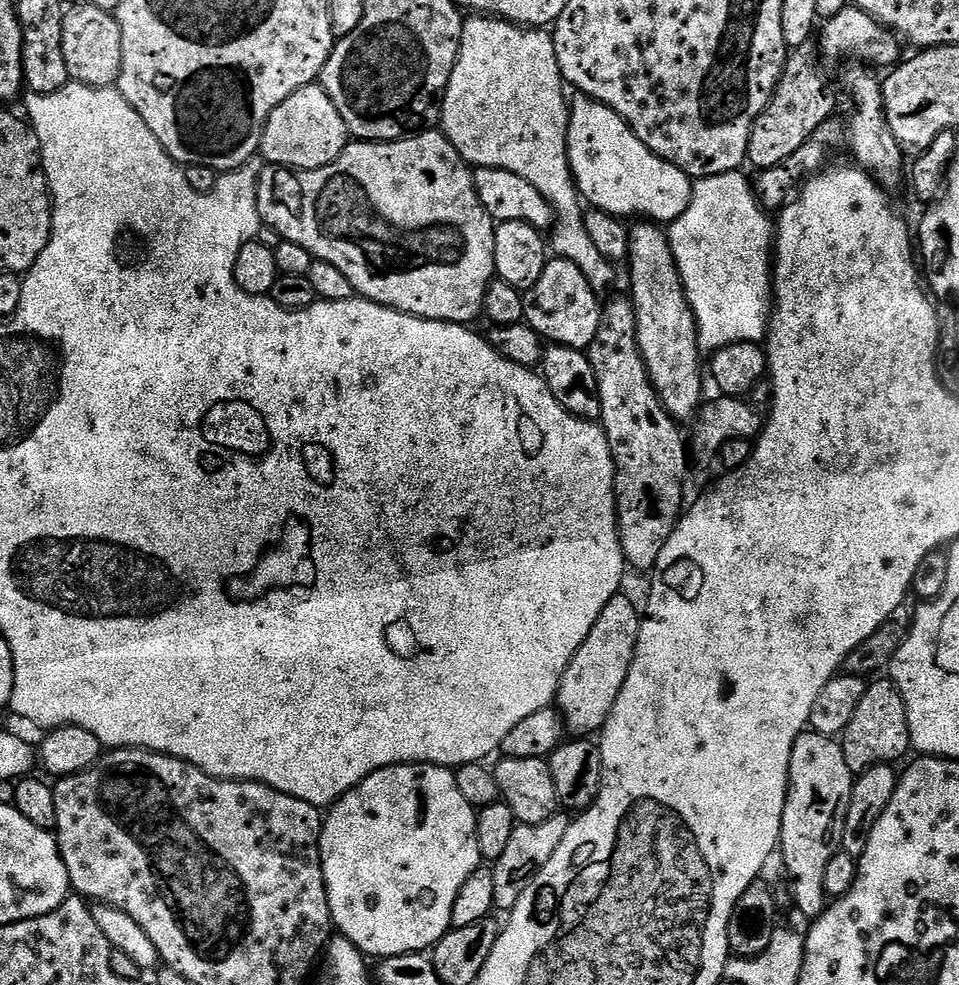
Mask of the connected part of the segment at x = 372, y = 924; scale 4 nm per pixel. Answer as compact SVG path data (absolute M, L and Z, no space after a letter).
M395 764L378 770L362 782L358 782L358 786L351 788L342 799L337 800L327 809L320 829L320 857L335 931L347 938L368 958L405 956L407 952L424 954L435 949L438 941L452 928L454 898L458 898L458 890L462 890L462 882L466 882L466 878L470 878L470 874L474 874L482 864L476 837L476 813L477 809L472 808L470 802L466 802L466 798L462 798L455 771L450 768L439 768L436 764Z

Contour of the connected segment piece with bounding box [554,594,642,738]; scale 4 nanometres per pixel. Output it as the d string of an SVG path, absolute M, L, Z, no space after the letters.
M617 594L606 602L606 610L602 610L598 622L594 622L594 630L586 634L586 642L578 646L570 666L566 666L562 674L554 704L564 719L565 729L573 737L592 738L599 733L606 718L610 718L610 710L614 710L614 702L618 702L618 694L622 694L622 686L630 674L642 612L636 609L630 597L624 595Z

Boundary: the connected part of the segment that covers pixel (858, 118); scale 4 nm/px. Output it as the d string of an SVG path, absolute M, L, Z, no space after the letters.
M853 64L842 76L842 86L850 96L854 110L846 124L846 138L856 160L855 163L870 170L876 183L887 192L898 189L906 180L906 157L888 122L881 79L874 76L873 69L864 64Z

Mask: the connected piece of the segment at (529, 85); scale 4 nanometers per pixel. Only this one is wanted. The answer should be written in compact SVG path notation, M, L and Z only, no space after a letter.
M472 14L465 19L462 42L450 82L446 86L440 106L439 127L444 137L458 150L460 157L473 169L493 168L510 170L518 178L526 178L546 202L550 202L555 223L560 224L559 259L574 262L597 294L613 284L616 274L613 261L603 258L594 246L584 225L585 205L576 189L576 179L570 170L568 157L569 97L564 97L566 85L560 74L558 54L554 54L552 32L544 26L521 26L510 20L493 18L488 14Z

